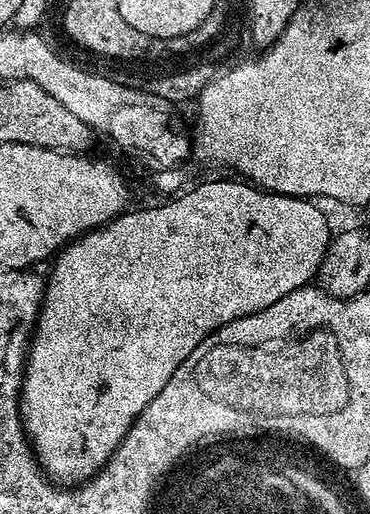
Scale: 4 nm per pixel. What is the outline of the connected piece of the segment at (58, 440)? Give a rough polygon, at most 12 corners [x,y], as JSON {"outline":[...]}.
{"outline":[[211,179],[54,256],[19,416],[107,466],[205,337],[308,286],[322,206]]}

